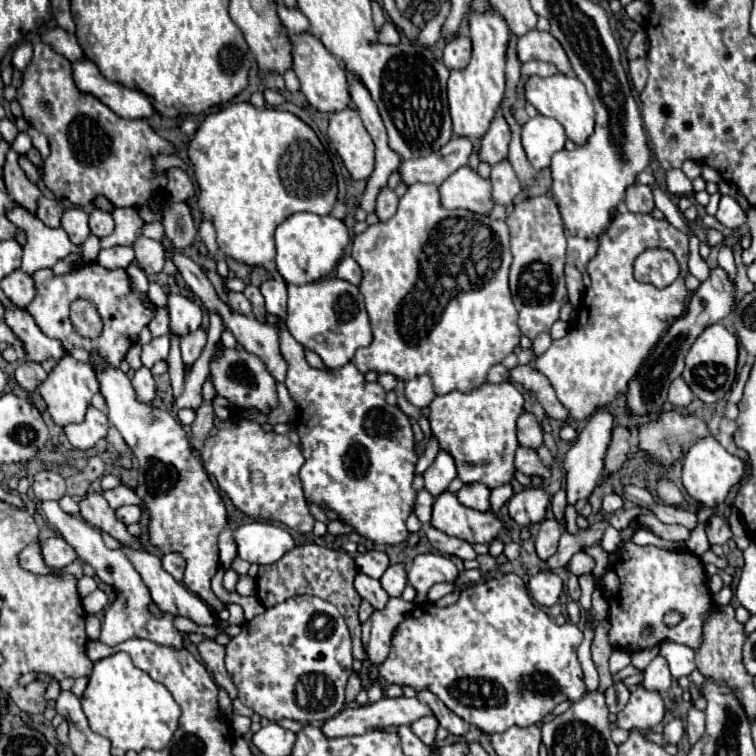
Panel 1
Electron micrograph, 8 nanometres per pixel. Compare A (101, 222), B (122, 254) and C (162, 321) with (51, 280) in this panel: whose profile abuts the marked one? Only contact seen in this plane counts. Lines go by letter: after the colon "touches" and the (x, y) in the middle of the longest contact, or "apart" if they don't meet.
A: apart
B: touches (108, 268)
C: touches (152, 318)

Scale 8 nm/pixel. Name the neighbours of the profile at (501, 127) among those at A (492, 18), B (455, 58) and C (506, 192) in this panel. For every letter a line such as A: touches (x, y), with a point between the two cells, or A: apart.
A: touches (489, 125)
B: apart
C: touches (499, 162)

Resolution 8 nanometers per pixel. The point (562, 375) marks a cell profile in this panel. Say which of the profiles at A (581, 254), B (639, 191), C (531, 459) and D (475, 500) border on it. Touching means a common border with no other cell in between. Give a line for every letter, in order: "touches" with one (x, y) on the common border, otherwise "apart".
A: touches (589, 261)
B: touches (635, 212)
C: apart
D: apart

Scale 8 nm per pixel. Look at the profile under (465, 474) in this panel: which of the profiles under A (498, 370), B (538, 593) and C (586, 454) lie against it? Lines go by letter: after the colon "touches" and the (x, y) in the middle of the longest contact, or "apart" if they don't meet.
A: touches (497, 383)
B: apart
C: apart

